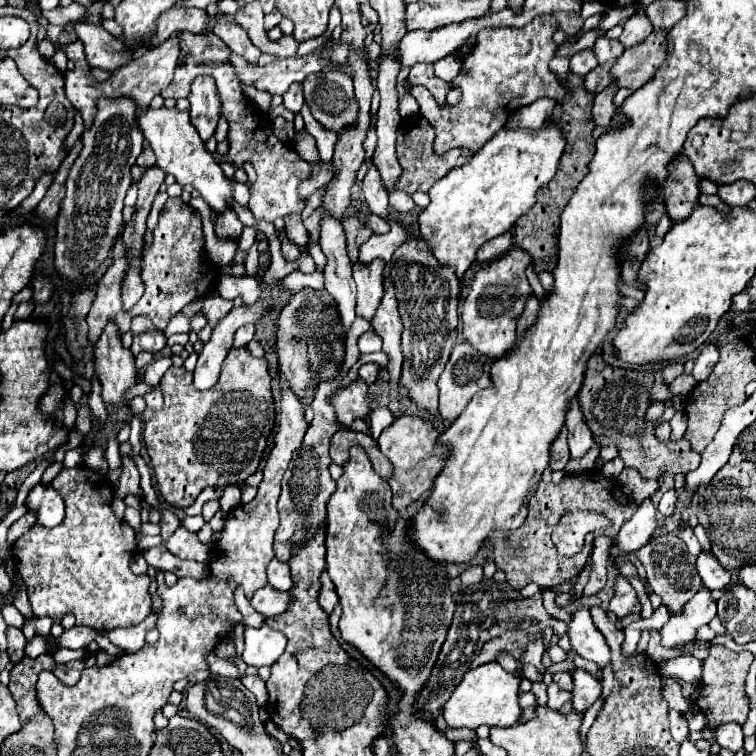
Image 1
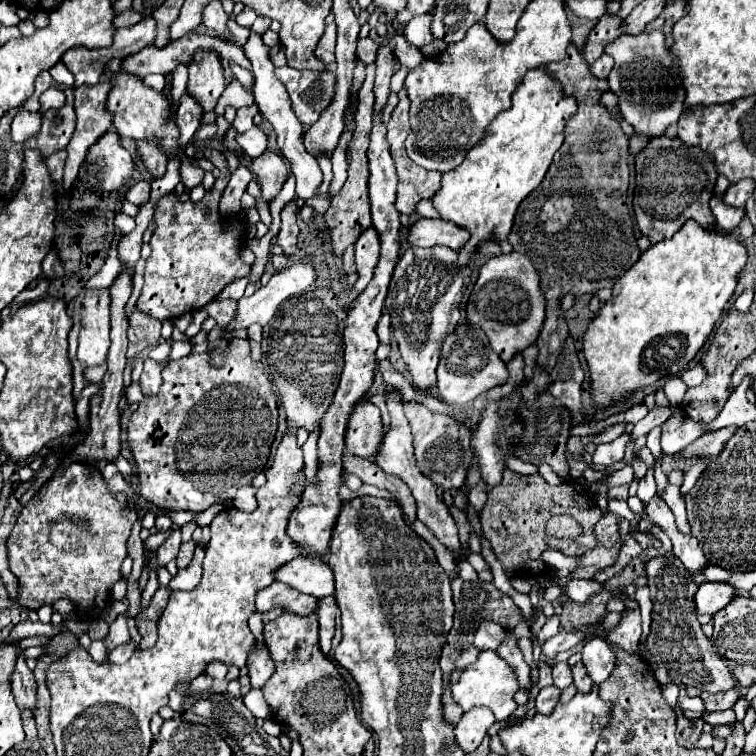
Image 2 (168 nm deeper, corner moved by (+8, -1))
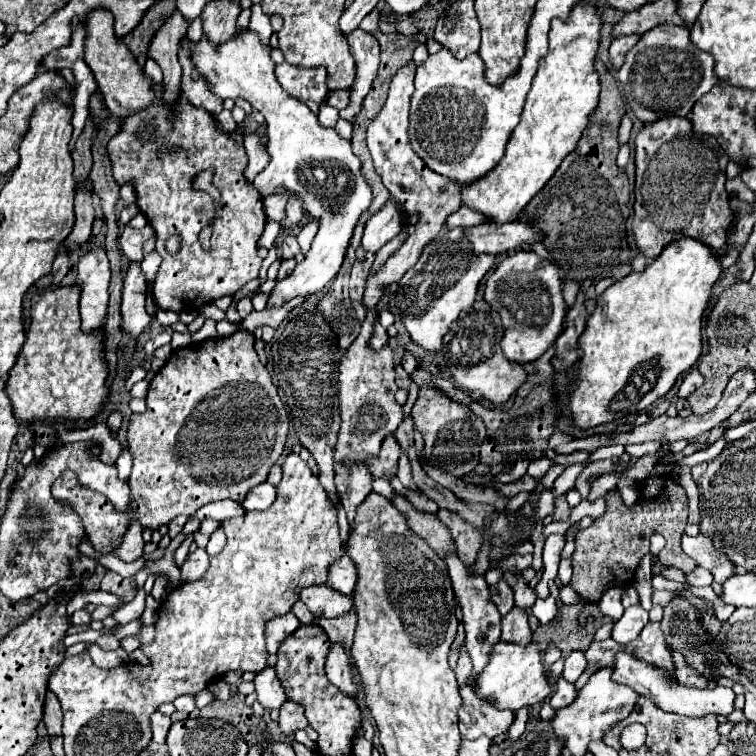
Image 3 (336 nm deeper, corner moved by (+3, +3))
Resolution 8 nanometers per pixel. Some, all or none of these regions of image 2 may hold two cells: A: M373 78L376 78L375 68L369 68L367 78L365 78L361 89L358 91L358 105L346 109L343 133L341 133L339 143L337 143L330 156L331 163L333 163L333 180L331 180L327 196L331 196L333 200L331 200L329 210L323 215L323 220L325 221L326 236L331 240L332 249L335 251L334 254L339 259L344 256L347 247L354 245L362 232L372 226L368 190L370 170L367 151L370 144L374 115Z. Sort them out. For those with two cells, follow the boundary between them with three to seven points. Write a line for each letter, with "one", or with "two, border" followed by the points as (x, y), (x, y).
A: two, border (356, 107), (351, 139), (346, 150), (347, 176), (333, 198)

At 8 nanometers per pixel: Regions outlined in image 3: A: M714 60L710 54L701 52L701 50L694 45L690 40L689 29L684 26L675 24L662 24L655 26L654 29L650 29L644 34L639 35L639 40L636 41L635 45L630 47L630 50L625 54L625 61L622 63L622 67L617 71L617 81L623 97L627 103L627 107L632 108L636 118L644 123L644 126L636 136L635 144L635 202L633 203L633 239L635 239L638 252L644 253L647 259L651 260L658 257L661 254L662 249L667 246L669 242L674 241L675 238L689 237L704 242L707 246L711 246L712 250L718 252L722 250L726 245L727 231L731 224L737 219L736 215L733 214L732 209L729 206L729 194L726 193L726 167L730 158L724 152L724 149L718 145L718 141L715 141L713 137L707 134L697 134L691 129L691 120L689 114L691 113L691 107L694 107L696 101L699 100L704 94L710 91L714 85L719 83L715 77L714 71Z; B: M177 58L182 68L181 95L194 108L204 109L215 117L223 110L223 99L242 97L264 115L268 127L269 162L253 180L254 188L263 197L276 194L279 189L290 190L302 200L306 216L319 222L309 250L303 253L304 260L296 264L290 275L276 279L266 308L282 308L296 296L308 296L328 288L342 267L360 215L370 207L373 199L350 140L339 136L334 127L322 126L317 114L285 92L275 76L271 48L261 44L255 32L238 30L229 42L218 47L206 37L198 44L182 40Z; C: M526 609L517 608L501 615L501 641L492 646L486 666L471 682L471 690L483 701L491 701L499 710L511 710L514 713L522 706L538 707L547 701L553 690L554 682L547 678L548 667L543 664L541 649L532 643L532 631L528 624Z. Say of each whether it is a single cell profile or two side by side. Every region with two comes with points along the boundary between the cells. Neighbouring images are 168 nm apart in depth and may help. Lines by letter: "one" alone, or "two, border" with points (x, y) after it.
A: two, border (688, 117), (663, 117), (644, 125)
B: two, border (188, 43), (194, 73), (202, 76), (207, 86), (222, 99)
C: two, border (501, 641), (508, 641), (522, 646), (531, 643)

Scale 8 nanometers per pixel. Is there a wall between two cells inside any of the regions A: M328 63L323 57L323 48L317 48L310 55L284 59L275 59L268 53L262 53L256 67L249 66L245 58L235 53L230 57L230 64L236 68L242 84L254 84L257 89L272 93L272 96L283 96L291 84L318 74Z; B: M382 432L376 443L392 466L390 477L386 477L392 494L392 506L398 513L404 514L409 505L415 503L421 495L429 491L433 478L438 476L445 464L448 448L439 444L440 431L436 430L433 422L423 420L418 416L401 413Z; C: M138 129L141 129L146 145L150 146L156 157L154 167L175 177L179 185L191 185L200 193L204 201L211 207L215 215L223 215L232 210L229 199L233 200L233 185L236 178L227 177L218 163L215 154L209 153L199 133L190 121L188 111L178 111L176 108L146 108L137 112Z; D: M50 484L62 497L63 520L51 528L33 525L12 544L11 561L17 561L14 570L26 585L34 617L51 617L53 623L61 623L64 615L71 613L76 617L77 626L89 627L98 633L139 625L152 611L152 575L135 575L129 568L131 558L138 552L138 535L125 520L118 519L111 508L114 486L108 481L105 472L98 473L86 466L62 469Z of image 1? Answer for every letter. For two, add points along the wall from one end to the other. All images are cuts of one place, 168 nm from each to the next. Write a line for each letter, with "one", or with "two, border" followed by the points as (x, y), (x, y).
A: one
B: one
C: one
D: one

